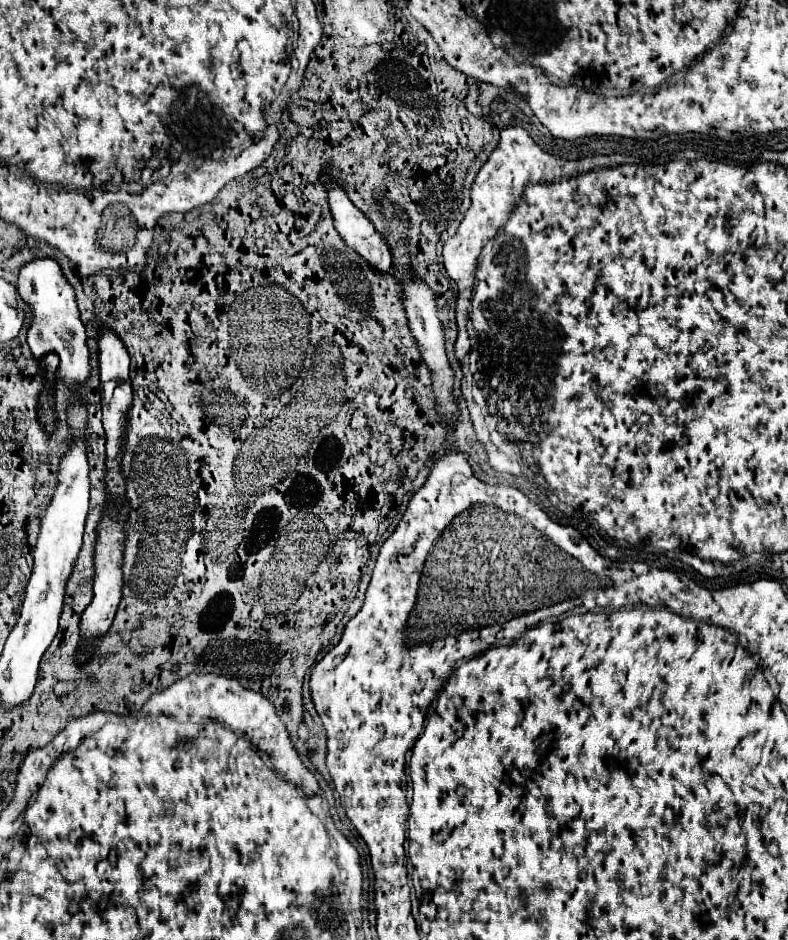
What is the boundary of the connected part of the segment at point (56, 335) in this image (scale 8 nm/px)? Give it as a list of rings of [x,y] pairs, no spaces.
[[[37,258],[27,262],[19,272],[17,292],[33,312],[33,320],[27,330],[27,344],[35,360],[43,358],[47,352],[55,352],[61,358],[57,370],[59,378],[71,388],[83,384],[89,376],[89,350],[85,346],[87,336],[75,304],[75,292],[63,276],[61,266],[53,258]]]

